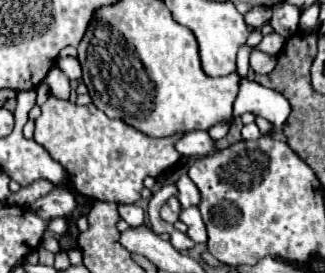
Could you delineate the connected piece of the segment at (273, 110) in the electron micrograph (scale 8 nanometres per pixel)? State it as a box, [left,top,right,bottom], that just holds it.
[233,76,291,128]

